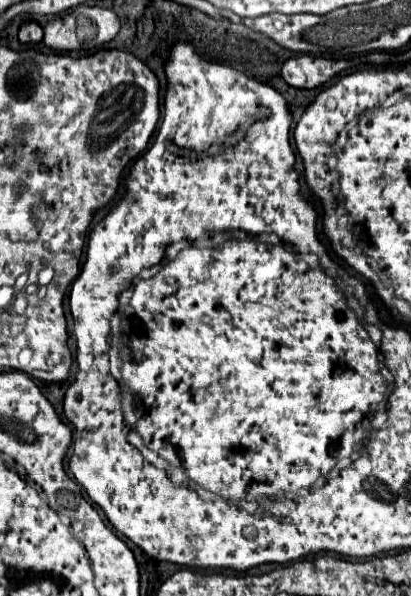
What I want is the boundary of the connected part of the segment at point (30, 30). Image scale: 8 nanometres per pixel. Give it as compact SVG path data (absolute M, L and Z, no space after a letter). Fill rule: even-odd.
M27 21L23 23L23 27L19 29L19 41L23 45L29 45L29 43L39 43L43 39L43 29L35 23L35 21Z

